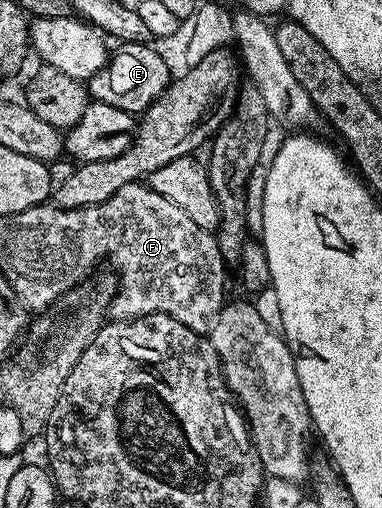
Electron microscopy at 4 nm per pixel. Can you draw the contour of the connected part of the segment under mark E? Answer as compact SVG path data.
M124 43L115 48L105 65L88 81L90 98L95 103L116 105L116 109L124 109L129 115L141 116L170 86L170 67L150 43Z

